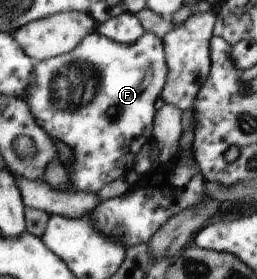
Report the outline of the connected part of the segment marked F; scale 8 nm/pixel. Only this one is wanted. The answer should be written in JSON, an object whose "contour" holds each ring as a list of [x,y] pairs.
{"contour":[[[96,31],[87,35],[71,52],[34,62],[31,85],[23,89],[24,102],[33,114],[34,121],[52,139],[70,147],[75,166],[66,171],[68,191],[97,193],[103,185],[119,180],[131,167],[137,151],[151,139],[151,125],[155,115],[155,99],[165,81],[165,64],[161,42],[154,33],[144,31],[137,41],[122,44],[103,37]]]}

